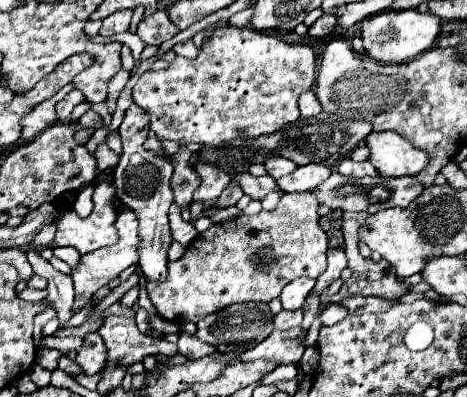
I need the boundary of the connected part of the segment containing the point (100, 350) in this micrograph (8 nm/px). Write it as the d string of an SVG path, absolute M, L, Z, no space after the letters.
M89 333L83 337L83 345L77 349L75 361L85 369L87 375L95 375L107 363L107 349L99 333Z

